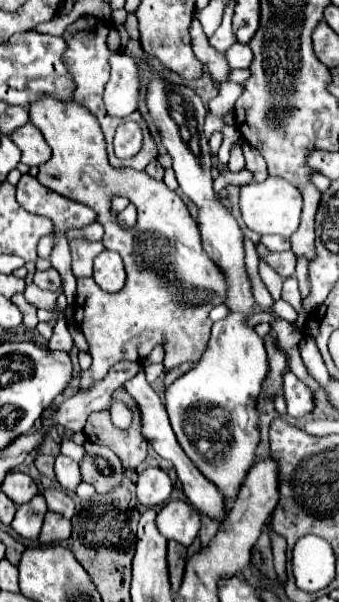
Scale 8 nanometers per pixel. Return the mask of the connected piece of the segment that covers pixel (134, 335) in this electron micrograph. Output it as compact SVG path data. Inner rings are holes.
M36 101L36 105L30 105L30 121L42 131L44 139L52 147L52 157L44 165L38 167L38 181L46 185L48 189L64 195L66 199L72 199L76 203L82 203L90 207L96 213L96 221L104 227L104 247L110 251L116 251L124 259L126 267L126 285L118 293L106 293L96 287L92 279L78 279L78 295L74 305L74 321L84 333L92 365L88 371L80 373L80 391L90 391L98 381L102 381L110 367L122 359L128 361L142 361L154 345L162 343L166 339L164 351L164 367L170 371L174 367L180 367L186 361L200 361L208 347L212 321L208 319L208 313L214 305L220 305L226 301L228 293L228 279L224 277L224 271L204 253L202 237L198 223L190 217L186 203L180 199L176 191L170 191L164 181L152 179L146 171L136 171L130 167L116 169L108 163L106 155L106 143L102 129L98 125L98 119L88 113L86 107L78 103L60 103L60 101ZM114 197L128 197L130 203L138 209L138 219L134 227L122 227L118 223L118 213L112 211L112 199Z

